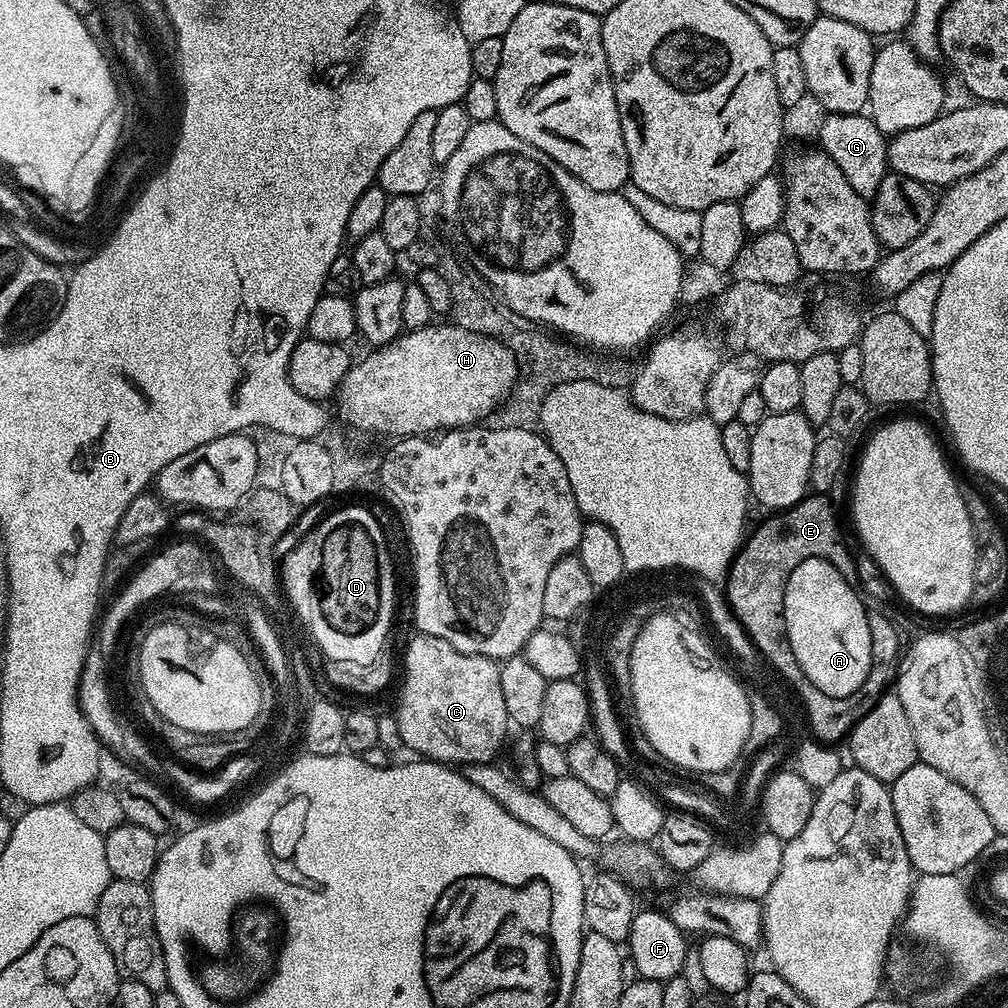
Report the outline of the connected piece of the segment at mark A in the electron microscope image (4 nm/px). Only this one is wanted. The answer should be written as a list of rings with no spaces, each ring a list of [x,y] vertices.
[[[822,556],[800,562],[786,582],[784,612],[790,646],[793,647],[794,656],[813,688],[827,696],[855,696],[856,691],[866,682],[868,671],[872,668],[870,612],[864,609],[860,598],[862,599],[861,593],[848,584],[845,573],[836,569]]]

